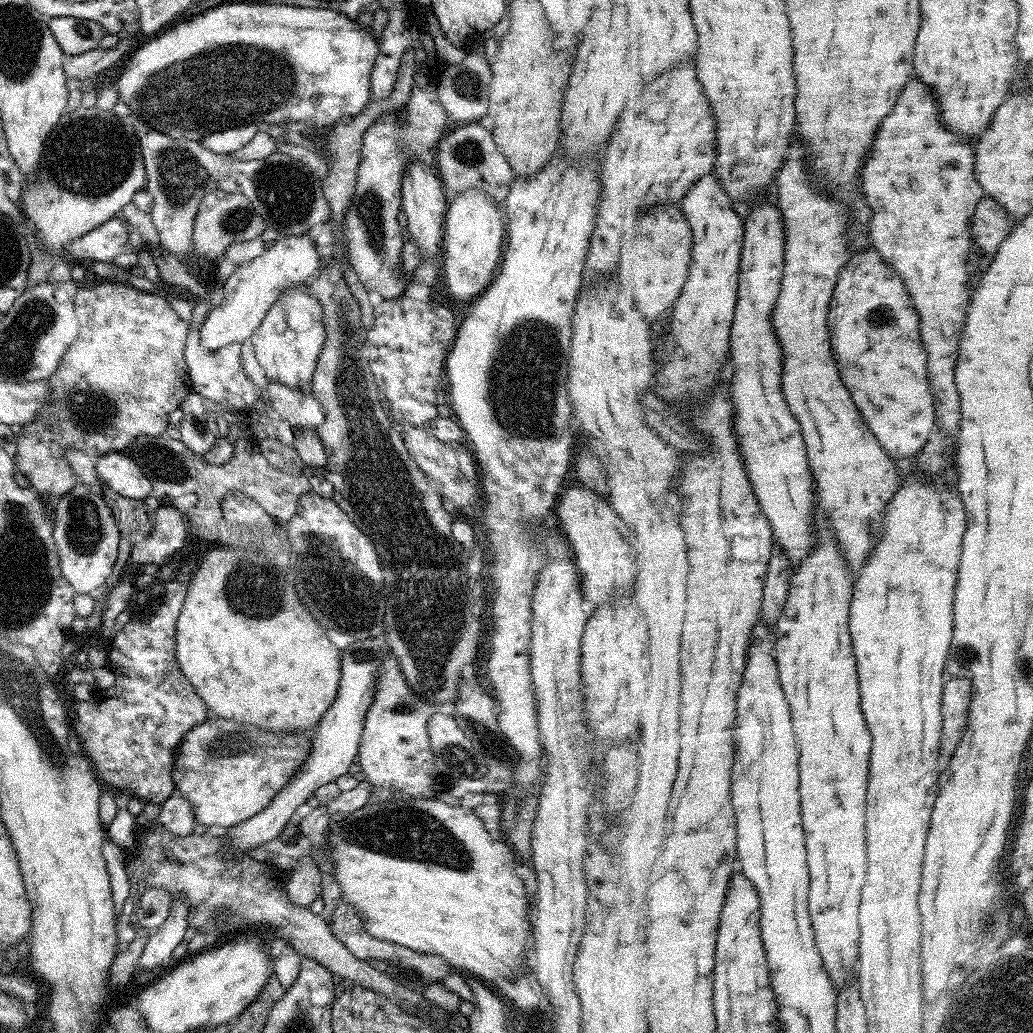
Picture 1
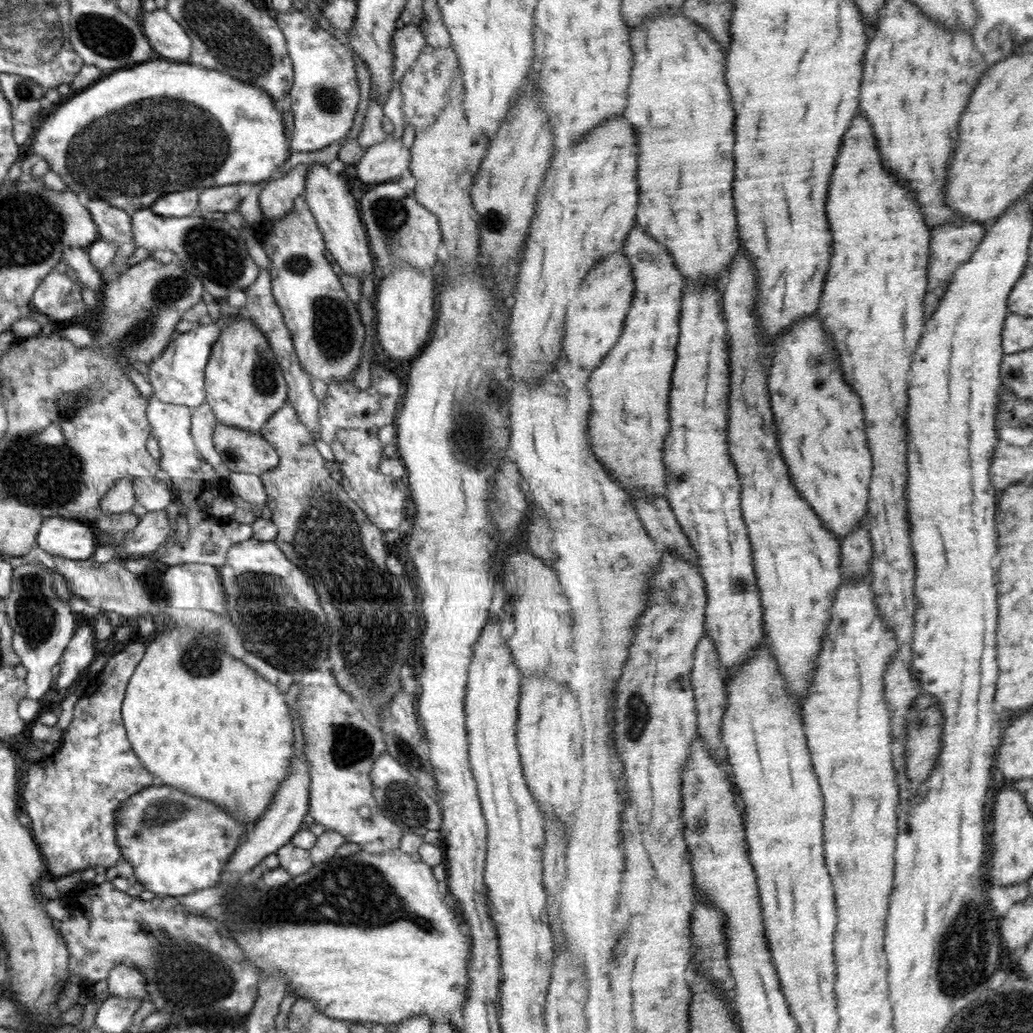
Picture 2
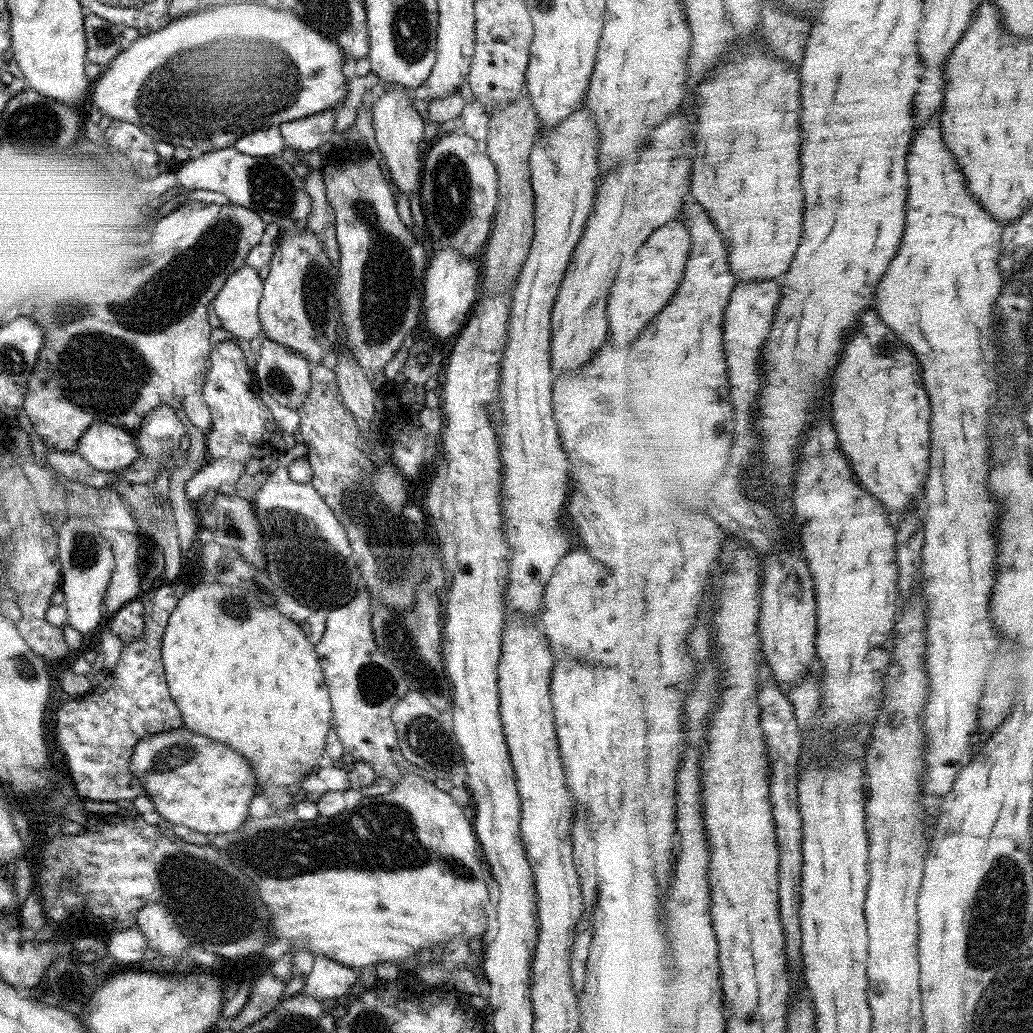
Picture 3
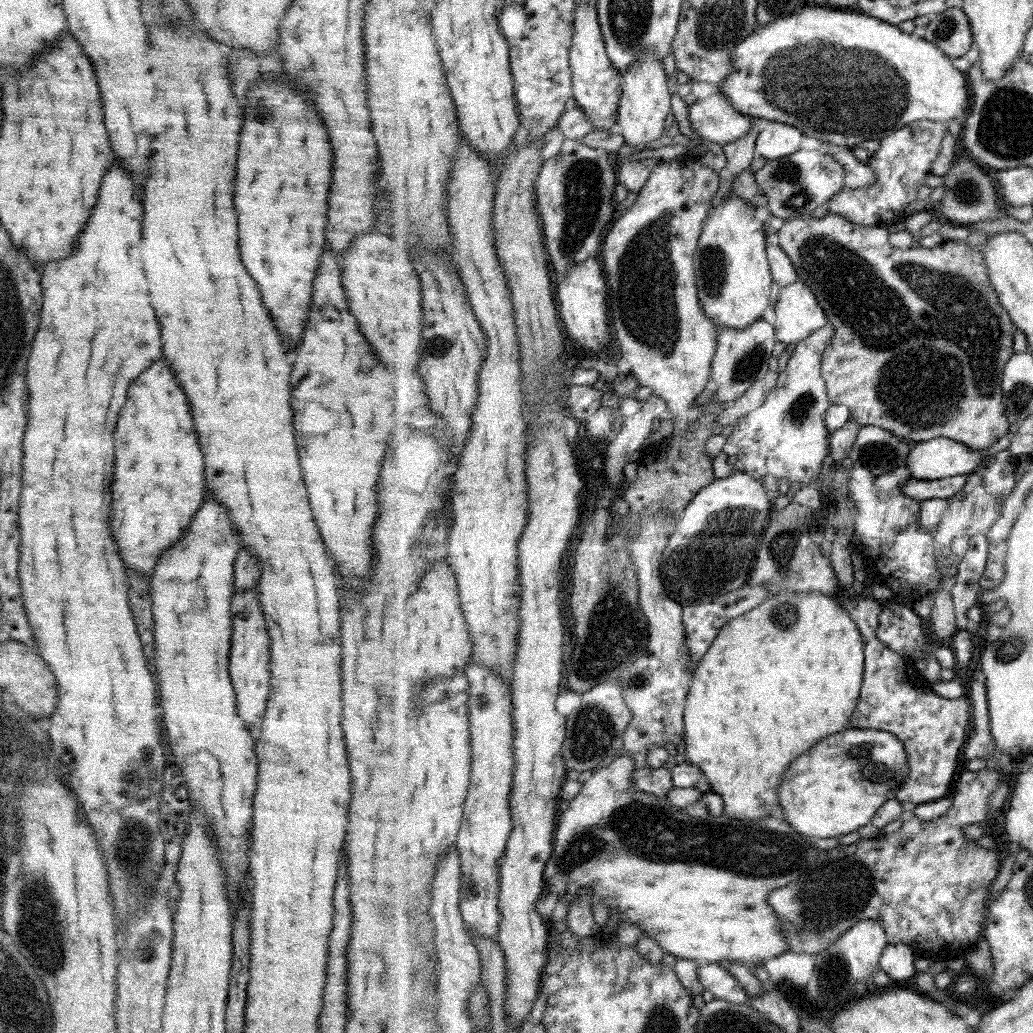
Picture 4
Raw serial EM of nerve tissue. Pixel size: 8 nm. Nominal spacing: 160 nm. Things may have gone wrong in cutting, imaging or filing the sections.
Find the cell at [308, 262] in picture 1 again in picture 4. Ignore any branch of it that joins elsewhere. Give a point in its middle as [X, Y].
[798, 315]

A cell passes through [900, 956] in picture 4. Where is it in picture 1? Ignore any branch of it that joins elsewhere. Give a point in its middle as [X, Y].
[161, 946]

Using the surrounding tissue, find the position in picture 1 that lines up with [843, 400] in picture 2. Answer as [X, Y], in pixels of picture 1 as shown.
[901, 354]

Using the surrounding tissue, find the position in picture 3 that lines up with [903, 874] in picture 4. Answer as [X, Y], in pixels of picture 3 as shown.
[119, 868]

